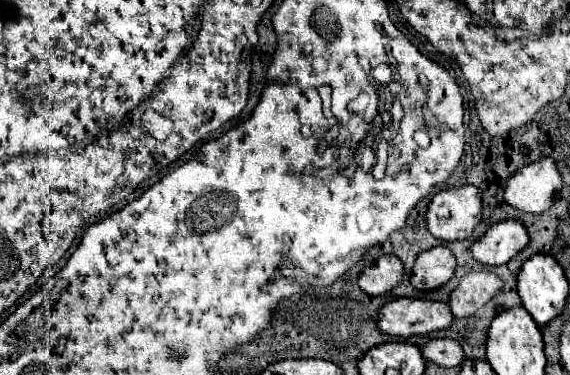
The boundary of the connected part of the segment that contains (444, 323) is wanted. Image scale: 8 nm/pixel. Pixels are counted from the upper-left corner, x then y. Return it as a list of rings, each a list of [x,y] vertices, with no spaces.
[[[400,297],[396,301],[384,303],[376,317],[382,333],[398,335],[398,337],[412,337],[412,335],[426,335],[430,331],[444,329],[452,323],[450,307],[442,301],[430,299],[410,299]]]

